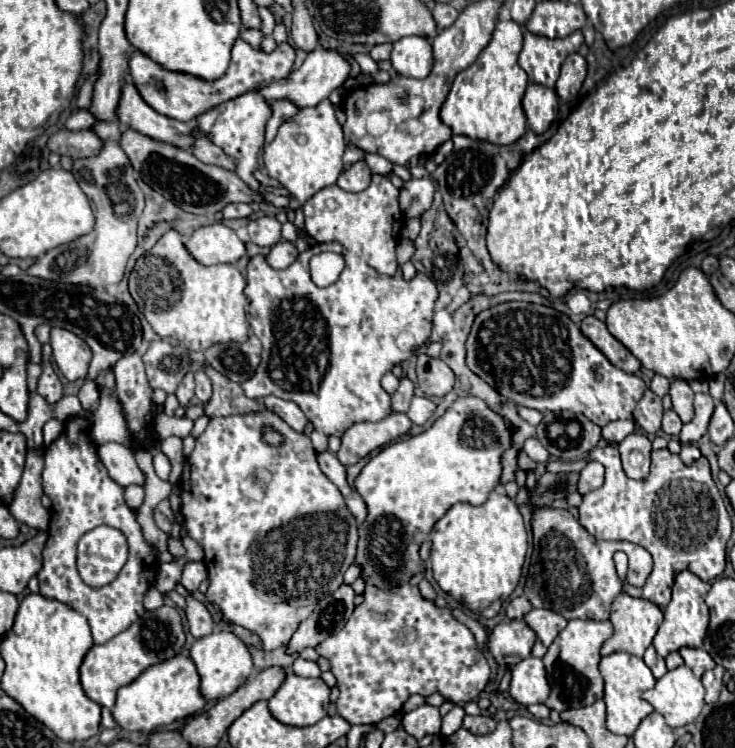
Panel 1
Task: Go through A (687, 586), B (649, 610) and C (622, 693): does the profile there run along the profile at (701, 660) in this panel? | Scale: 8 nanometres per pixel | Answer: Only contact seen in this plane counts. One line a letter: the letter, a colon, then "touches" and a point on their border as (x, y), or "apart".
A: touches (691, 647)
B: apart
C: apart

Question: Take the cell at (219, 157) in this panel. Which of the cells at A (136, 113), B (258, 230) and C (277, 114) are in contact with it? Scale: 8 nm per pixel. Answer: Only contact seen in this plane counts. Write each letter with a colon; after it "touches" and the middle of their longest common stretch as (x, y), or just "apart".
A: touches (194, 138)
B: apart
C: apart

